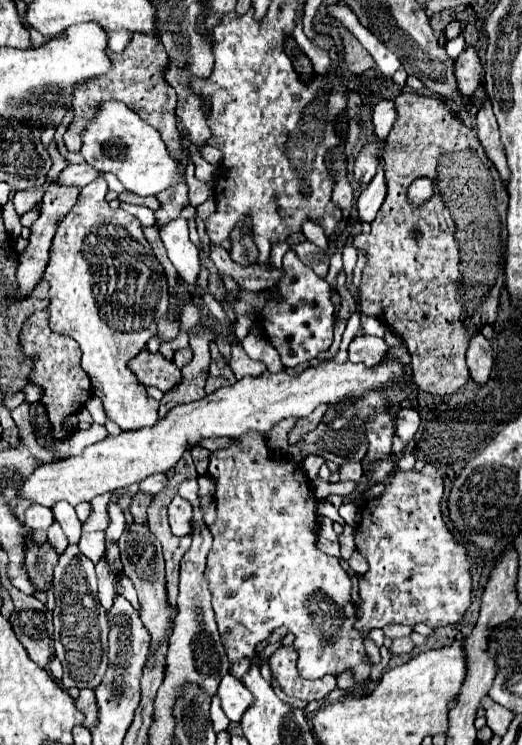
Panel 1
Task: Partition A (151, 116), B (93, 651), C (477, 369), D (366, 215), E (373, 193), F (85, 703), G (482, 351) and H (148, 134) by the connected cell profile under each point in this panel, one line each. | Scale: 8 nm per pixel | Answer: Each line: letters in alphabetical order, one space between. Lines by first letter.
A
B
C G
D E
F
H

